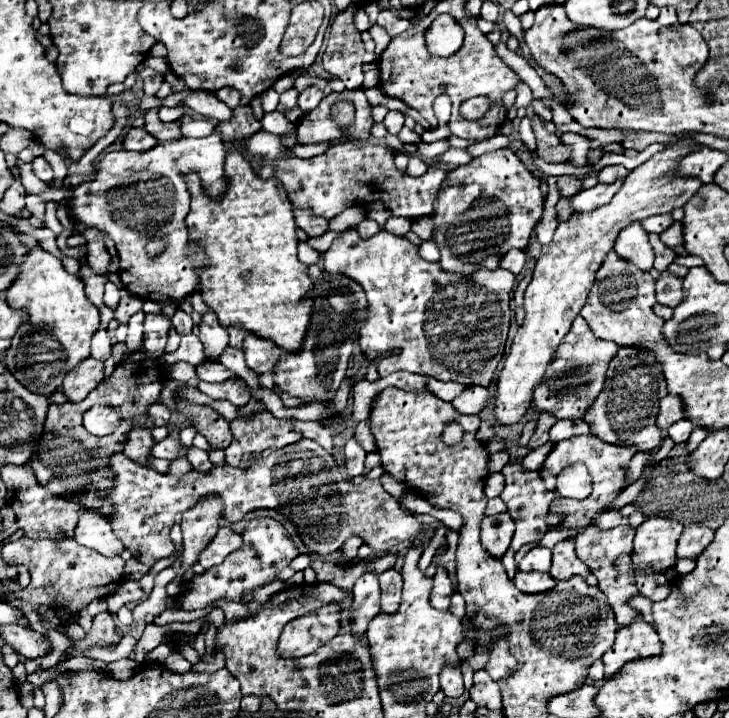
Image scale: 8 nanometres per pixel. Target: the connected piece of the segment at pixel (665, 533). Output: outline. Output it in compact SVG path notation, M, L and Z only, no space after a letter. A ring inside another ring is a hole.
M652 516L646 518L638 528L634 536L634 552L636 552L636 564L640 568L652 568L656 572L664 572L670 566L676 564L676 542L682 534L682 524L664 518L664 516Z

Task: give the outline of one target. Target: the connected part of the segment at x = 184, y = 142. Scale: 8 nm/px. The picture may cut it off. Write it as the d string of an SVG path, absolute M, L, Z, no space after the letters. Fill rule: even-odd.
M218 134L158 142L152 150L144 152L108 152L96 164L94 180L86 180L71 189L74 196L68 200L68 210L72 220L78 224L96 226L116 242L116 250L122 260L120 280L132 294L168 296L142 298L166 302L182 300L198 288L198 276L194 272L192 260L188 258L188 228L184 224L190 204L190 192L180 180L180 174L198 172L202 178L202 186L212 196L220 196L226 188L224 154L226 150ZM154 240L164 240L166 246L158 256L152 258L146 254L146 244Z

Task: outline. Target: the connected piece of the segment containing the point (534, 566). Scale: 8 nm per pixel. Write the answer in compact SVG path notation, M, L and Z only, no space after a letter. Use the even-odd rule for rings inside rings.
M536 546L536 548L528 550L526 556L518 562L518 570L522 570L522 572L532 572L532 570L550 572L550 556L552 556L552 550Z

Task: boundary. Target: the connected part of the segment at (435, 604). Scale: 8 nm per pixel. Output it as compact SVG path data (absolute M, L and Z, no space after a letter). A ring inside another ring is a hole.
M438 568L432 580L434 580L434 588L430 594L432 608L448 610L450 608L450 596L452 596L452 582L448 578L448 572L444 572L444 568Z

